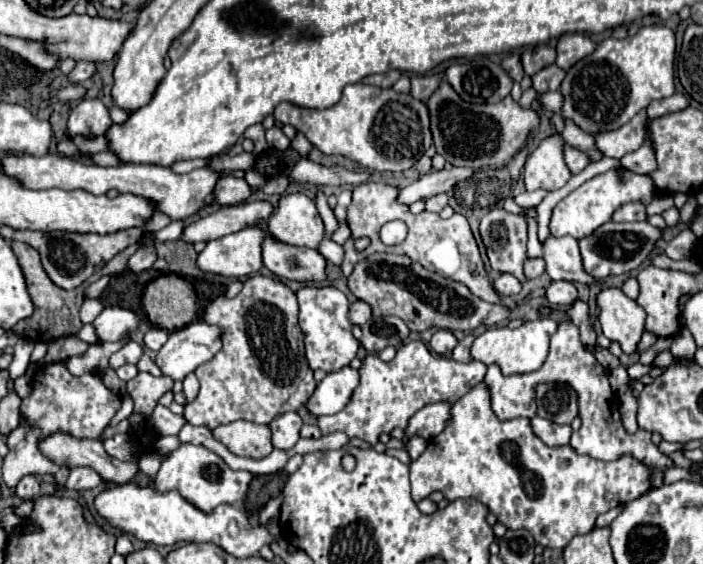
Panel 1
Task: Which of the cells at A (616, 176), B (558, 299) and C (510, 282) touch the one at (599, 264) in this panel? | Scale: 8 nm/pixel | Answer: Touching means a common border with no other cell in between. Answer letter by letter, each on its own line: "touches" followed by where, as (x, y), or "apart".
A: touches (594, 230)
B: apart
C: apart

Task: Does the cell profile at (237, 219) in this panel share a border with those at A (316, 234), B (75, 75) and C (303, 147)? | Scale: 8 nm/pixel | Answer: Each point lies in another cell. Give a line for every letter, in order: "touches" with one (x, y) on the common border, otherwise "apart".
A: touches (272, 214)
B: apart
C: apart

